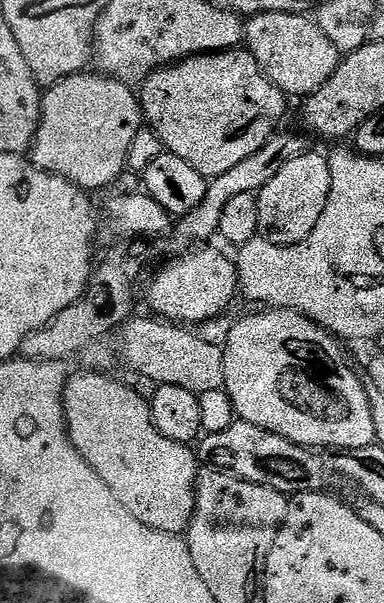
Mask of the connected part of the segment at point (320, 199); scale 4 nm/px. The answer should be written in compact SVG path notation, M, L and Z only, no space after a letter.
M315 150L303 152L266 182L266 186L258 193L258 218L260 227L265 233L284 232L285 244L302 242L318 226L318 218L322 218L322 210L326 210L326 202L330 198L330 166L328 156L319 156Z

